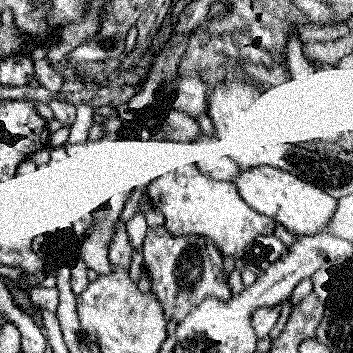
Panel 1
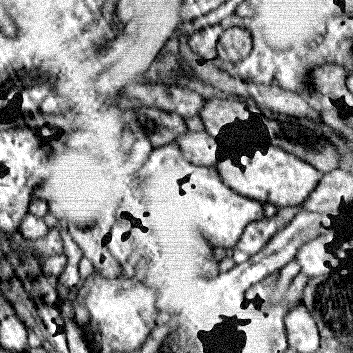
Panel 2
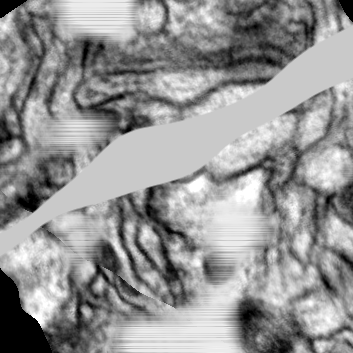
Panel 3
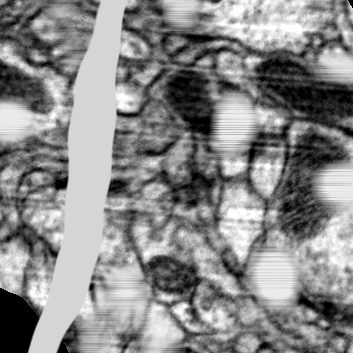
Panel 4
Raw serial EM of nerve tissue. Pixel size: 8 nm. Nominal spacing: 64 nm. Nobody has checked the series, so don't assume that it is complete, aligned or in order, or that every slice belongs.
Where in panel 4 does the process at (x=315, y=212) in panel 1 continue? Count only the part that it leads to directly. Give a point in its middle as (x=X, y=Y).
(x=241, y=216)

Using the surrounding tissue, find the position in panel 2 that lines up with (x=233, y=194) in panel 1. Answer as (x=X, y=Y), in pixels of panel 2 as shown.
(x=227, y=181)

